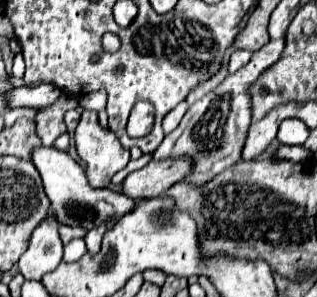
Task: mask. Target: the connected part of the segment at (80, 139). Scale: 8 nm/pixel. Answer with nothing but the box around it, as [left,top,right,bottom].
[75,111,129,187]

